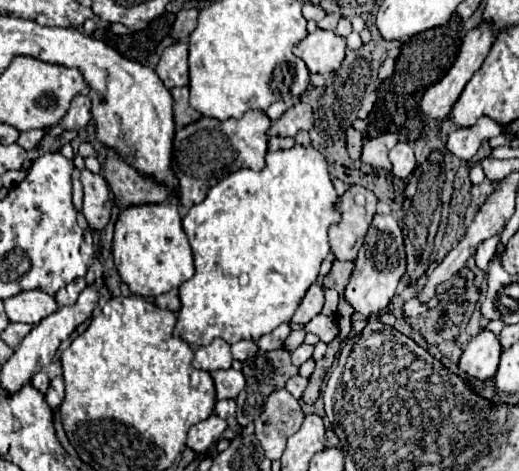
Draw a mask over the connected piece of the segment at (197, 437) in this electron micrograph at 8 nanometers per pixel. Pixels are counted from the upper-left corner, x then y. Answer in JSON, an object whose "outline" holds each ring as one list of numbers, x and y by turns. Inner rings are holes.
{"outline":[[212,413,208,419,204,419,204,421,190,427,188,443,186,443,188,449,192,449,196,453,206,451,210,447,210,443,222,435,222,431,226,427,228,427,228,423,222,417,218,417,216,413]]}

